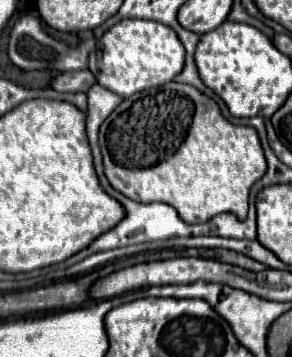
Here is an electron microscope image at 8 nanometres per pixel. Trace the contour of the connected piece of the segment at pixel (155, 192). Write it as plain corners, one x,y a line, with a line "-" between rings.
168,82
122,100
120,106
102,122
98,142
104,174
114,190
136,202
158,200
170,204
188,224
204,224
224,212
244,220
248,214
250,188
266,172
266,158
258,132
250,126
230,124
220,114
220,108
214,100
200,94
194,86
178,82

